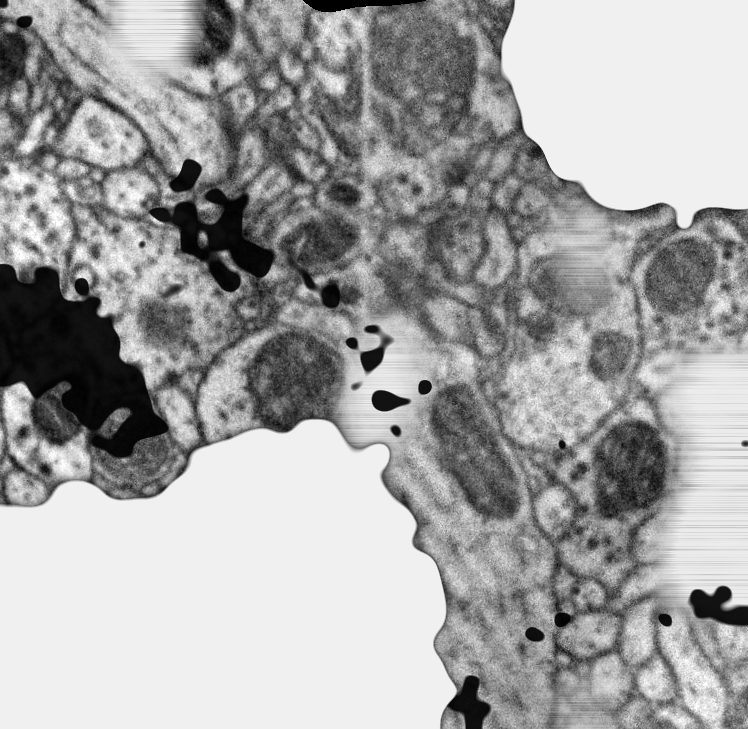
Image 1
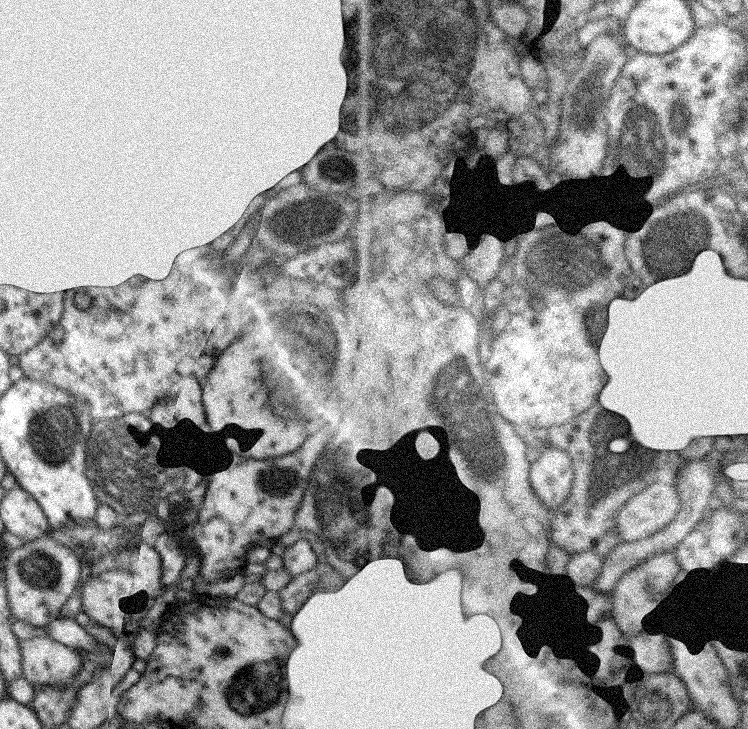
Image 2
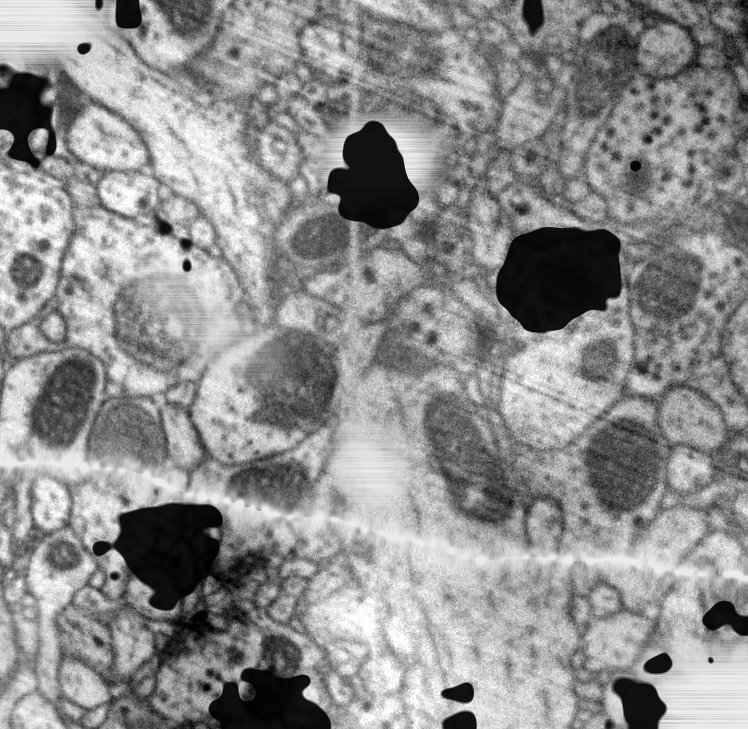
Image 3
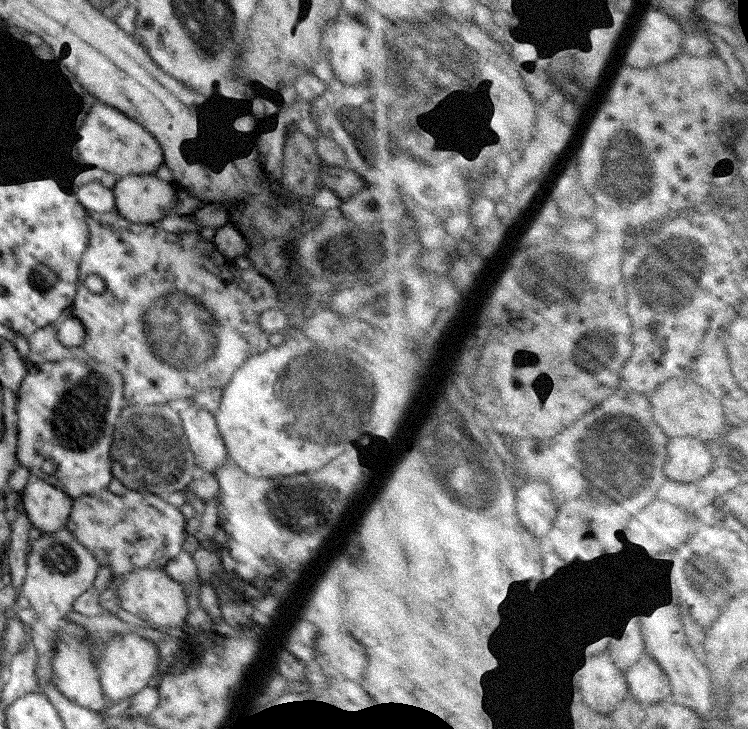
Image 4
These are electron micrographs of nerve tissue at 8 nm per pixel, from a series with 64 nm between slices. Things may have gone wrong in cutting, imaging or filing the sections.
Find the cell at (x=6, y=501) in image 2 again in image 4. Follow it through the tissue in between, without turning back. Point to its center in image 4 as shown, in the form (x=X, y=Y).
(x=48, y=508)

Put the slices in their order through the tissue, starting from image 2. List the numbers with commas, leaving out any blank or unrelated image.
2, 1, 4, 3

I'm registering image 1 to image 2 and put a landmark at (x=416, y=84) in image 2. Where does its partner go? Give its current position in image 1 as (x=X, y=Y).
(x=418, y=109)

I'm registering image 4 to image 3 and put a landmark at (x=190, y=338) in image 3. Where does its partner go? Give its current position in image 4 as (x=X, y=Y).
(x=219, y=350)

